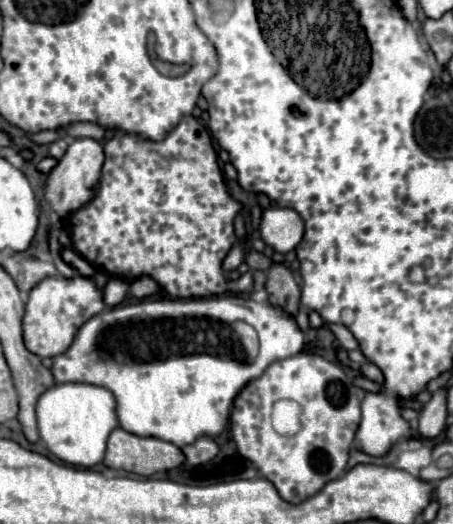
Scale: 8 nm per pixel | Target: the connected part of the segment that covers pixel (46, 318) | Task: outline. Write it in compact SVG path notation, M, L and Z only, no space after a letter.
M76 275L72 279L60 279L60 277L48 277L40 281L32 291L30 299L26 303L26 315L24 315L24 341L26 349L44 357L56 357L68 351L70 343L74 341L74 335L78 329L94 315L104 311L102 291L94 285L92 279L86 279L82 275Z

